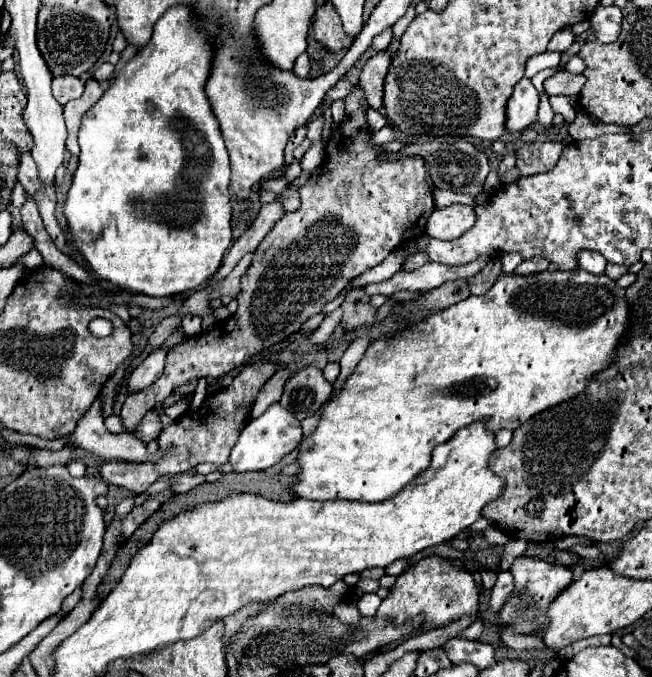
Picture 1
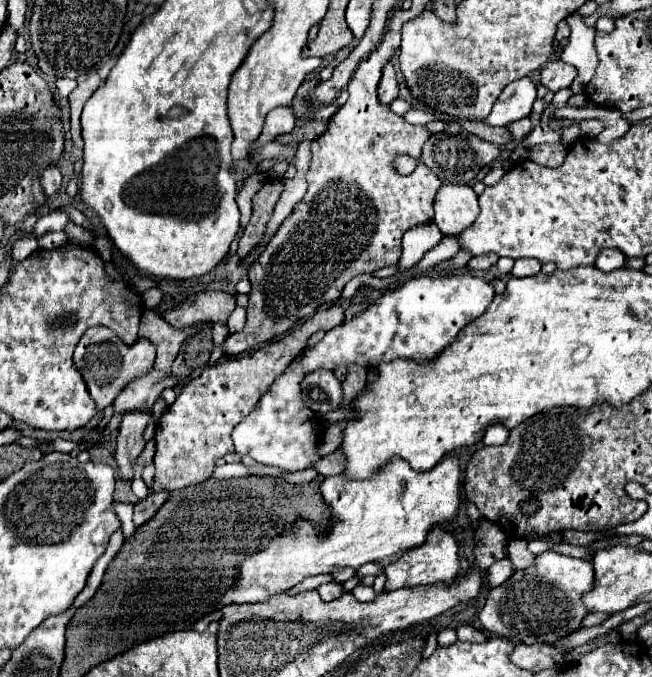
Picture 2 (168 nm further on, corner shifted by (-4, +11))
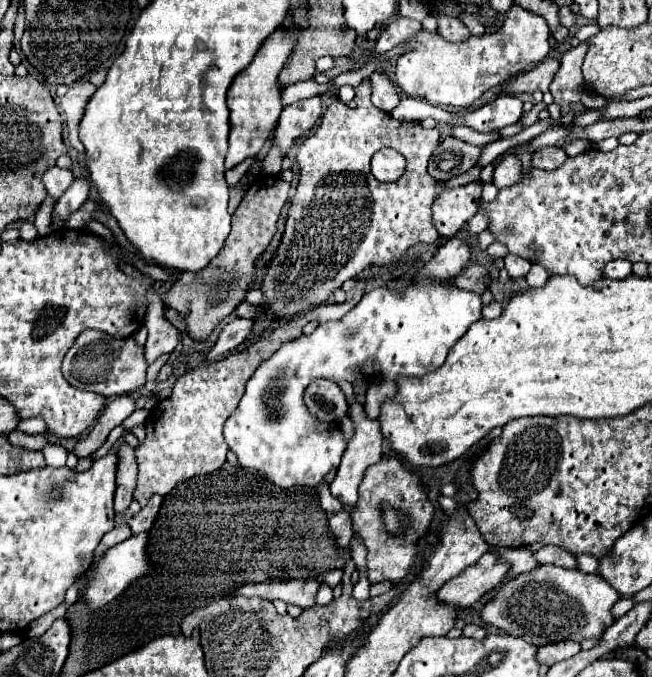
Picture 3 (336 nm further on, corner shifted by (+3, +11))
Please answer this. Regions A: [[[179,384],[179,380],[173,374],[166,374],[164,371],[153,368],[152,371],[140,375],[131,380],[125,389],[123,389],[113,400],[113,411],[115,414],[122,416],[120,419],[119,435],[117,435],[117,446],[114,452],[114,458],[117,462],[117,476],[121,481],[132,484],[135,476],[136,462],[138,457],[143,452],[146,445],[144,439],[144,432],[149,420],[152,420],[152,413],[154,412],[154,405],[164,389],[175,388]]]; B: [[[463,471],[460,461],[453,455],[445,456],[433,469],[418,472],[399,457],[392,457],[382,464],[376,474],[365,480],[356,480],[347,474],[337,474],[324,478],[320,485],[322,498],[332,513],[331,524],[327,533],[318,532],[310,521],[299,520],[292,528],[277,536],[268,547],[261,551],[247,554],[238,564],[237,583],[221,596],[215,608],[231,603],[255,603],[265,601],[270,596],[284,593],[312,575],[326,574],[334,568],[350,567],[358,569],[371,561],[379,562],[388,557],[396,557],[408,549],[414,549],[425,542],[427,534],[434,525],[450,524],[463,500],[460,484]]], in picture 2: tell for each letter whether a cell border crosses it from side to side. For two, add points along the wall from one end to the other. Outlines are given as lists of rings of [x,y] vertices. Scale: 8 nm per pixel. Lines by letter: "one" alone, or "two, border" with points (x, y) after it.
A: two, border (151, 414), (146, 411), (132, 411), (126, 412), (122, 416)
B: one

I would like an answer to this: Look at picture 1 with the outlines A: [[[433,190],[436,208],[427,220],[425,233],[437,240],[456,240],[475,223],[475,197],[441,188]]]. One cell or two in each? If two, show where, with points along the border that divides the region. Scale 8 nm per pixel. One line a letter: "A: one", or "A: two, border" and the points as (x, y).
A: two, border (436, 208), (451, 203), (467, 204), (473, 208)

